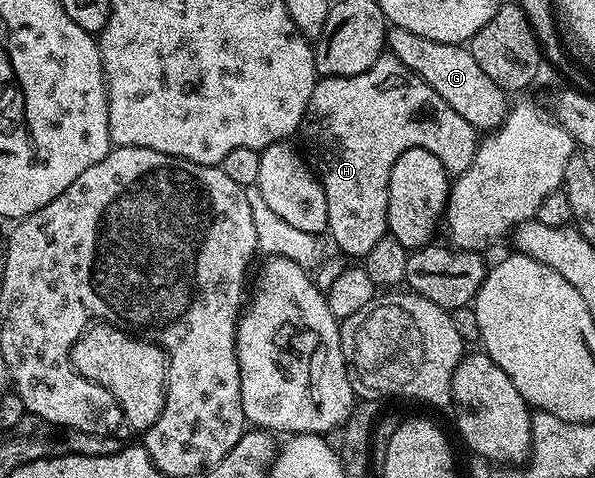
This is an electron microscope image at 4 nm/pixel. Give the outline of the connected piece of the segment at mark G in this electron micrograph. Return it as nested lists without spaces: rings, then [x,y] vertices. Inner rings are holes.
[[[393,27],[387,33],[386,45],[389,53],[404,64],[413,74],[420,76],[448,104],[448,108],[460,112],[468,124],[479,132],[489,132],[505,120],[508,113],[507,91],[501,90],[476,64],[476,56],[465,45],[457,42],[433,42],[424,36],[409,34],[404,28]]]

